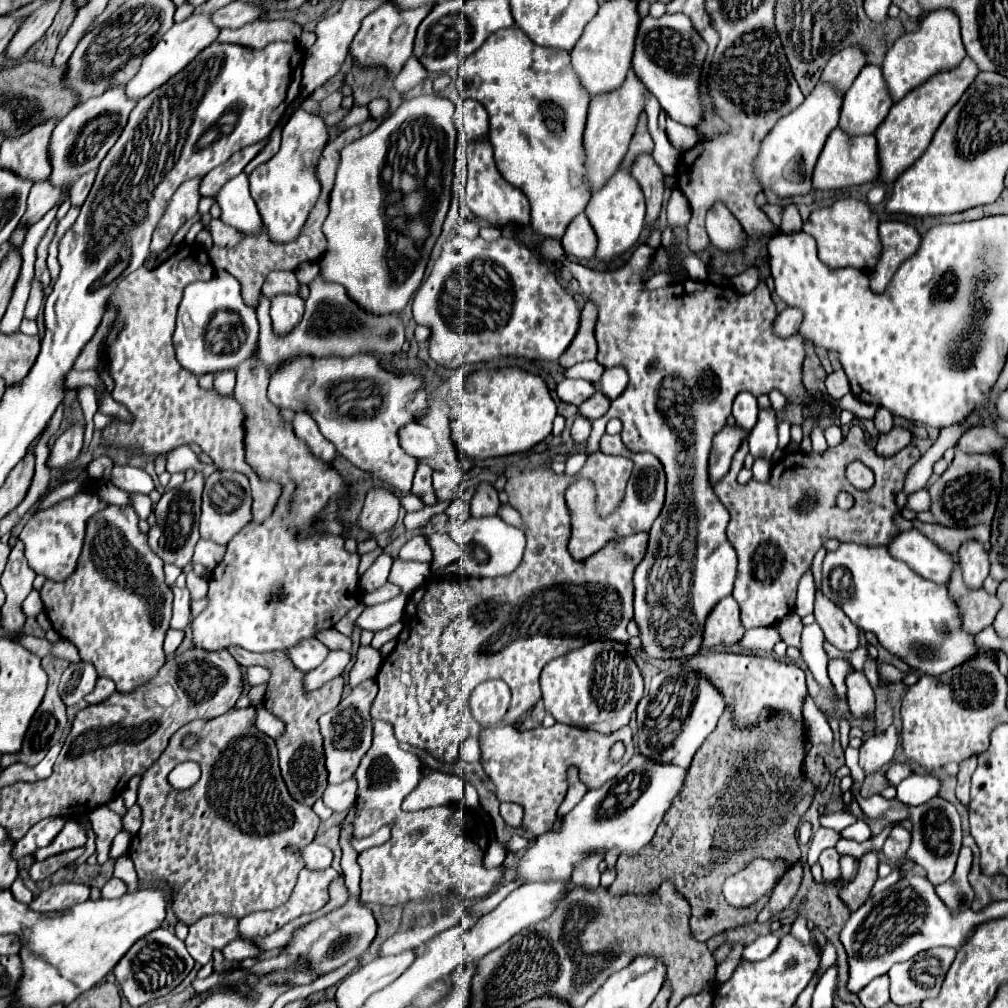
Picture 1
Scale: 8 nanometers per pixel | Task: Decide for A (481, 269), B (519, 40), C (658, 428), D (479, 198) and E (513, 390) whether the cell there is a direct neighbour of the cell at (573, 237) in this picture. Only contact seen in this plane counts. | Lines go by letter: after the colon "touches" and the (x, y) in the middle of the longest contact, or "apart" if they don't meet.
A: apart
B: touches (571, 221)
C: touches (562, 245)
D: apart
E: apart

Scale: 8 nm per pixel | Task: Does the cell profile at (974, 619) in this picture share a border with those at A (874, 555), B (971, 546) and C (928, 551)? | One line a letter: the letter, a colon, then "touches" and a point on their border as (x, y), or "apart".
A: touches (959, 611)
B: touches (965, 582)
C: touches (951, 575)

